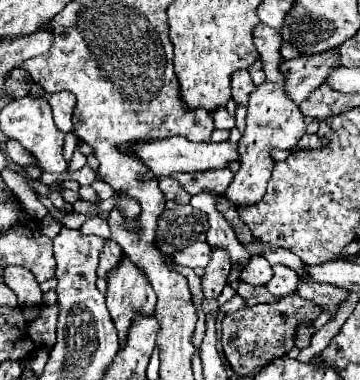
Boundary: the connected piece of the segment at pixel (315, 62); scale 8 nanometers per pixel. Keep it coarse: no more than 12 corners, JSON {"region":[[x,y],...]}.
{"region":[[337,49],[285,61],[287,95],[301,103],[339,63]]}

